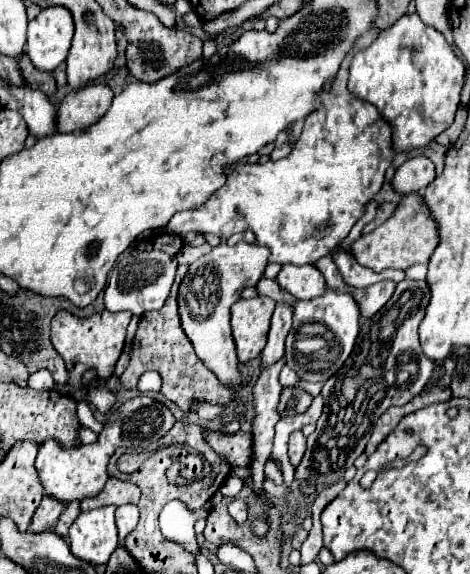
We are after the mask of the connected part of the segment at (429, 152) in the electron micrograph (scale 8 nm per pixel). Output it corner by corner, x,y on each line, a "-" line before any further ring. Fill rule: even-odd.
430,144
426,151
423,153
431,159
436,168
436,176
439,176
444,169
444,160
448,148
439,146
439,144

